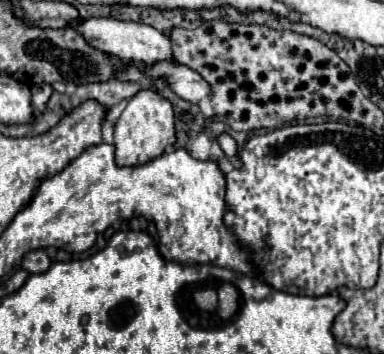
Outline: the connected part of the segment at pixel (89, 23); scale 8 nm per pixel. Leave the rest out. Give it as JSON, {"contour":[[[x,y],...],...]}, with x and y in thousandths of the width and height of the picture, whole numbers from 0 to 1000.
{"contour":[[[224,51],[198,68],[198,90],[250,141],[276,147],[286,158],[307,158],[313,169],[365,169],[380,181],[411,169],[448,169],[443,113],[422,90],[396,73],[359,68],[359,62],[323,62],[302,51]]]}

